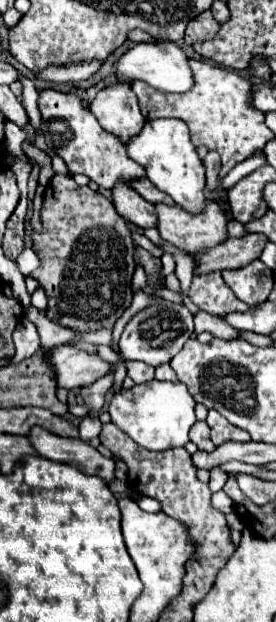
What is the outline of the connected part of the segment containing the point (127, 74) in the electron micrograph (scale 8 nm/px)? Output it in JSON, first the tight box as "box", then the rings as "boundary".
{"box":[112,41,192,93],"boundary":[[[164,41],[136,43],[128,51],[124,51],[124,55],[112,67],[114,67],[114,75],[118,79],[124,79],[124,81],[140,79],[140,81],[144,81],[144,83],[148,83],[160,91],[184,93],[192,87],[192,71],[188,67],[186,59],[188,59],[186,53],[176,43],[164,43]]]}

